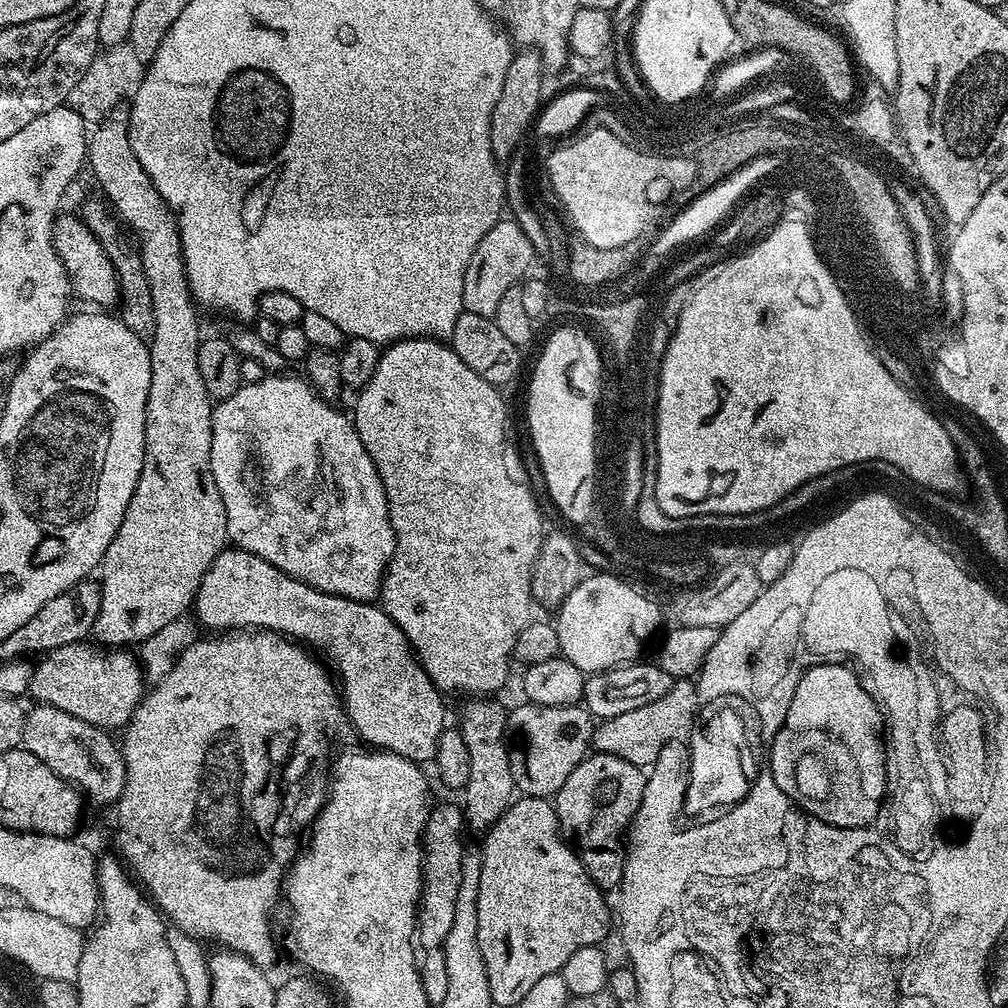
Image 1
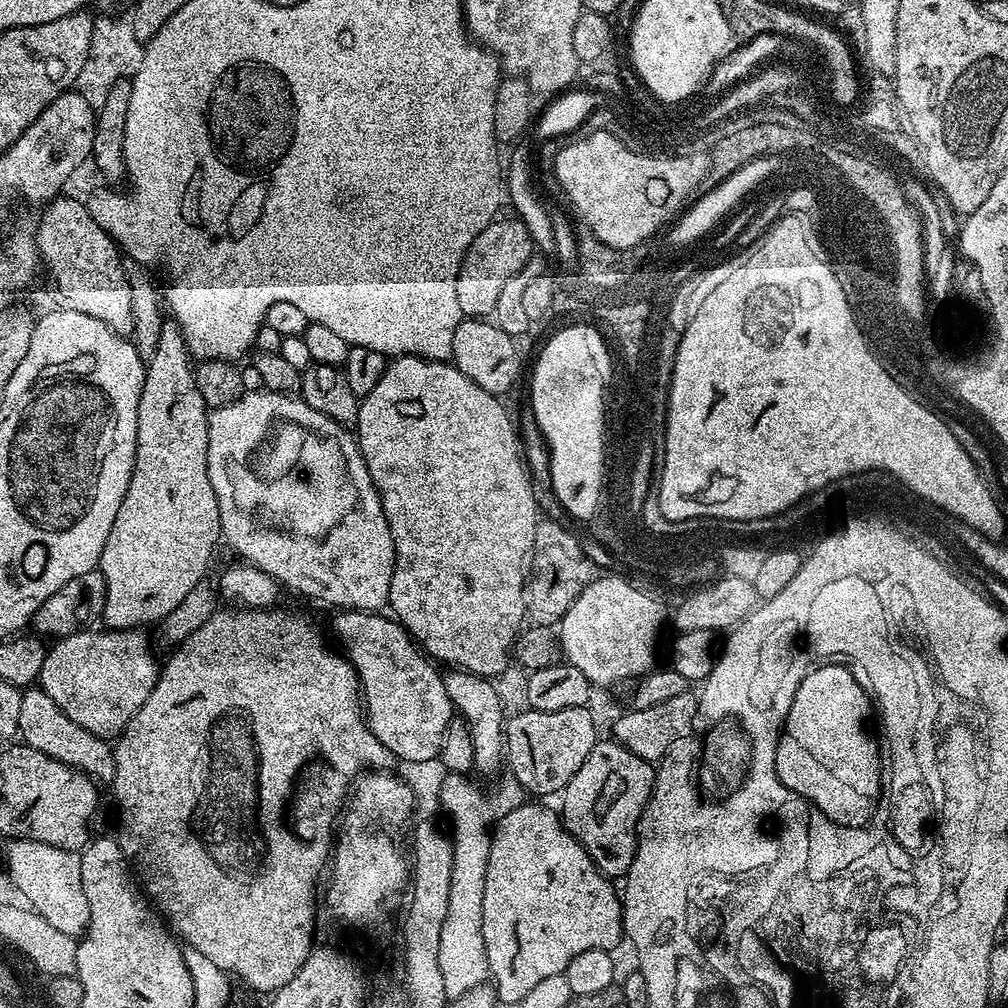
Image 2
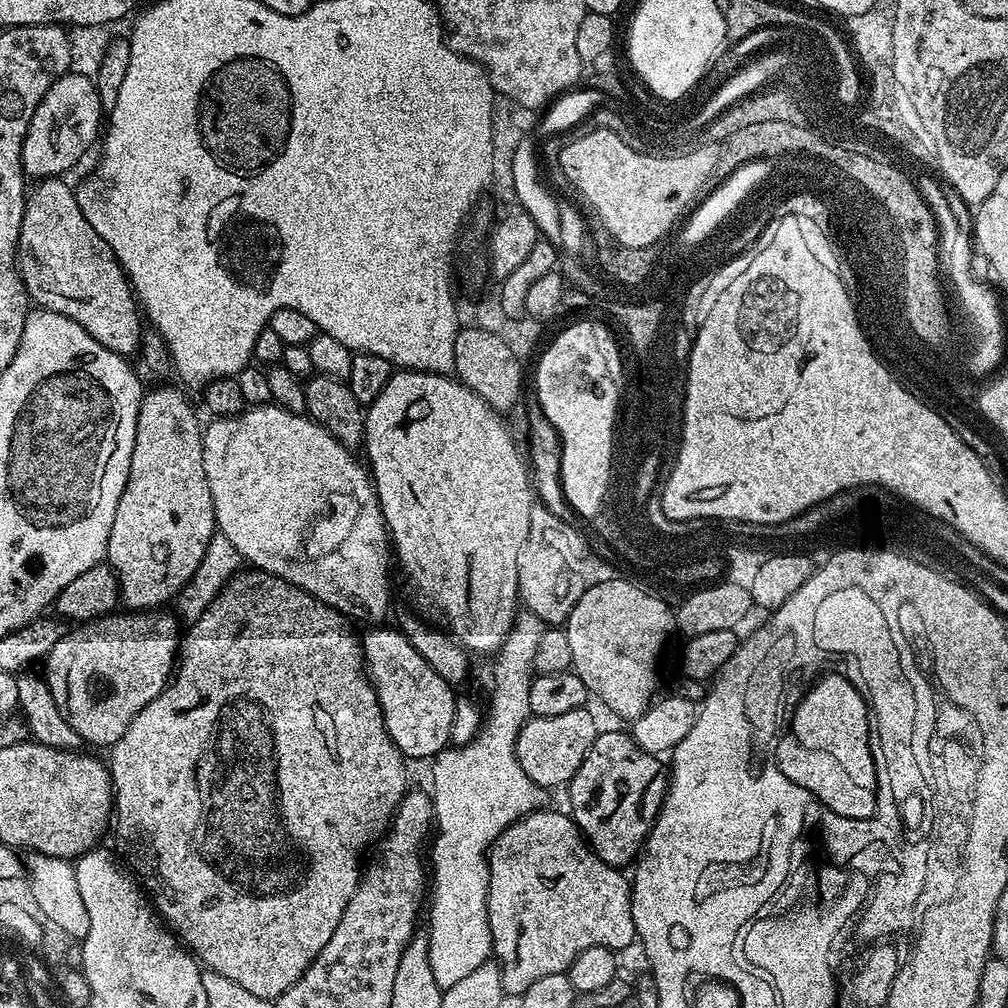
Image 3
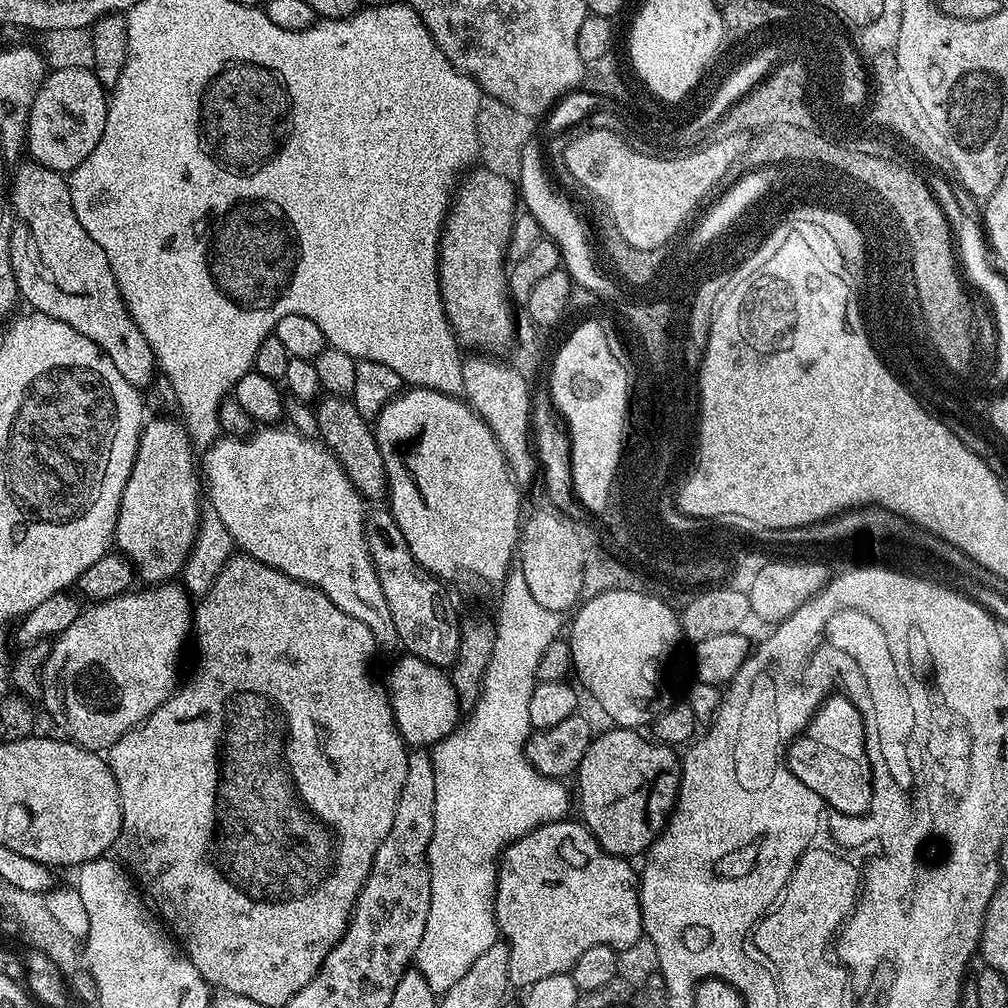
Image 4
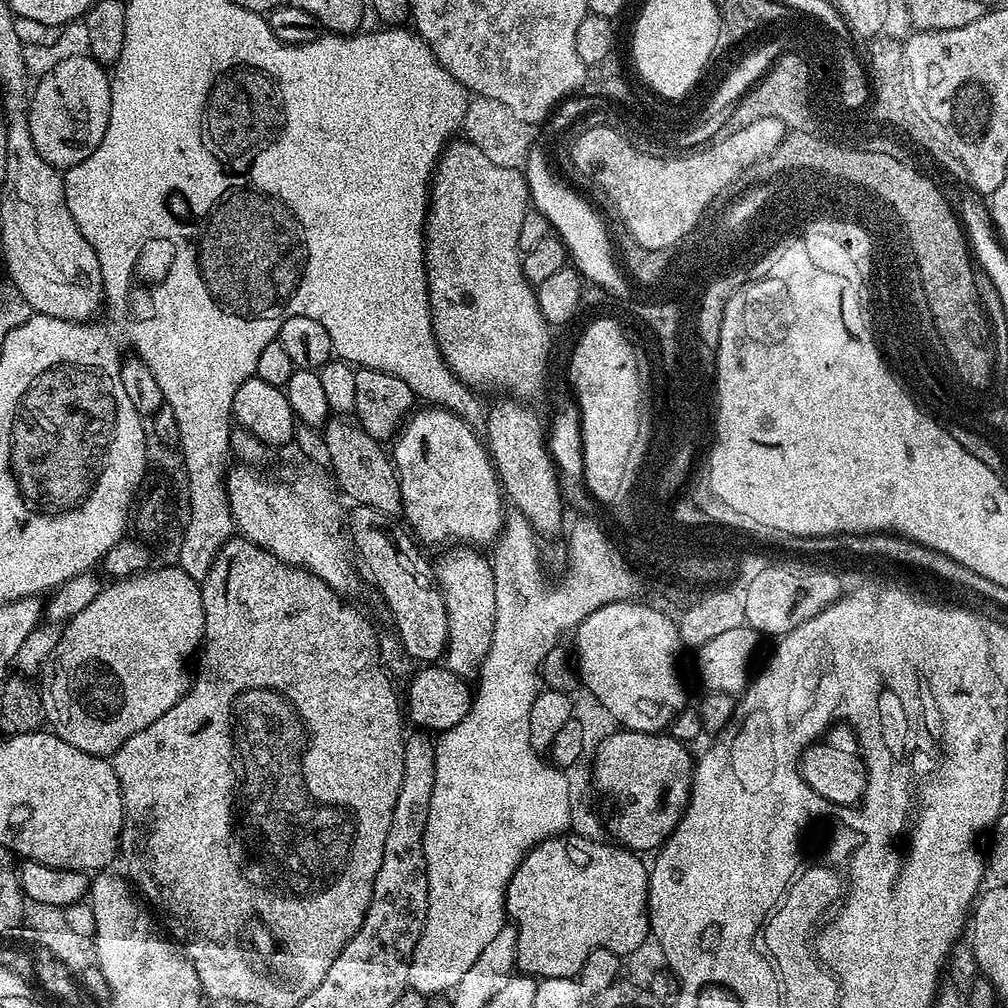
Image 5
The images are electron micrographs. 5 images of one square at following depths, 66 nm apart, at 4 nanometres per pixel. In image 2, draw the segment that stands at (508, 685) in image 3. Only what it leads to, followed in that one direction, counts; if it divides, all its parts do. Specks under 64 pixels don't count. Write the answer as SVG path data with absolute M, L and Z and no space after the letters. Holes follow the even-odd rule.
M445 775L440 784L440 804L448 811L452 819L450 839L453 846L453 877L450 878L450 900L446 909L446 922L442 922L442 936L438 942L438 967L442 969L442 978L446 981L446 994L449 1001L454 1001L466 990L474 990L474 986L485 983L489 979L488 959L484 953L482 942L482 890L486 886L486 862L488 861L488 842L490 829L510 810L525 803L526 792L516 779L506 778L497 786L496 792L479 792L471 784L467 775Z

